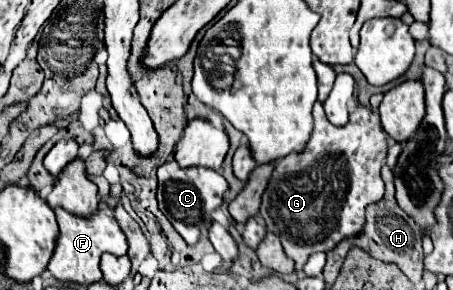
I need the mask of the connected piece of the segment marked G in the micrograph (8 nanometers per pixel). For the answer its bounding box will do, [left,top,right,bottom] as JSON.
[261,101,389,271]

